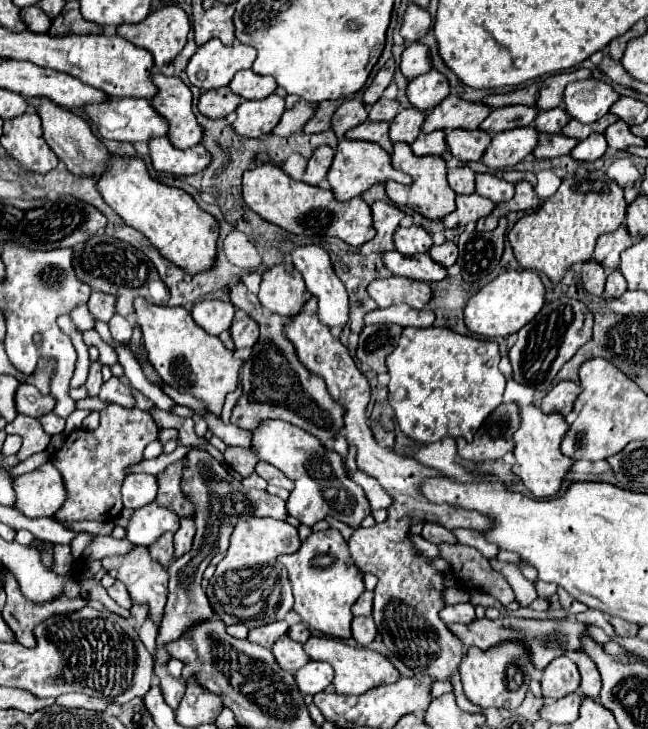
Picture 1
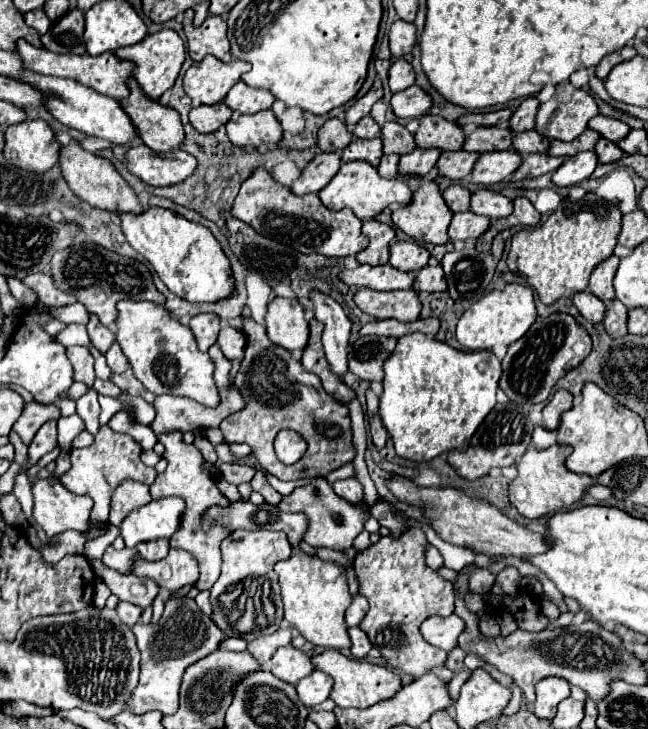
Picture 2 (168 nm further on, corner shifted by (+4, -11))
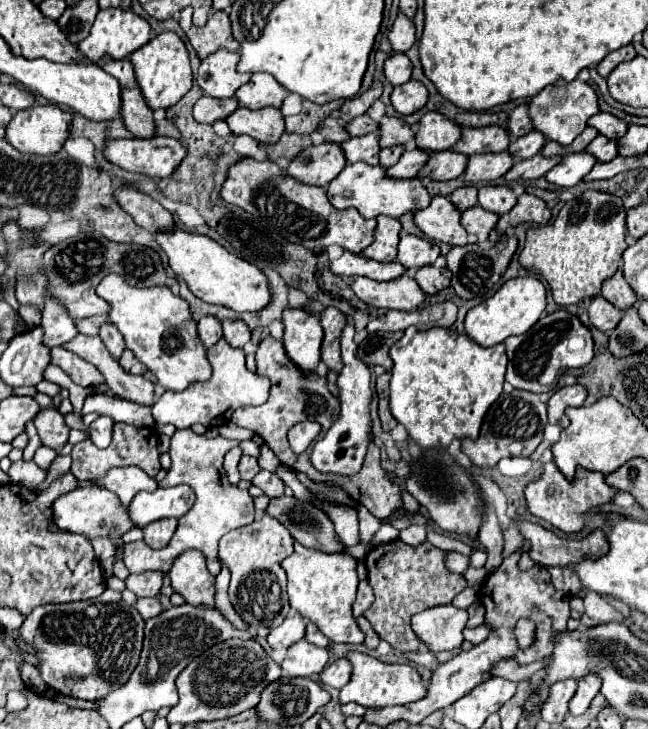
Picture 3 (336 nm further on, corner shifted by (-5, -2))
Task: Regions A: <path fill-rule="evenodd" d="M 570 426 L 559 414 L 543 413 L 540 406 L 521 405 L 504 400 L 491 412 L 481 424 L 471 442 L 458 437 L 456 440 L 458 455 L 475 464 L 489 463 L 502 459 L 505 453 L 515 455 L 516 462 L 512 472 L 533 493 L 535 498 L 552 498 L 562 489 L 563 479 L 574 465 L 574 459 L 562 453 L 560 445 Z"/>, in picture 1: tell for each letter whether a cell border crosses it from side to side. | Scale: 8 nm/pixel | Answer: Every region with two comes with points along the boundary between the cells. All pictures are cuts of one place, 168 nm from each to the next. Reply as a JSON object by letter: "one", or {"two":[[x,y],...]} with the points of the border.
{"A":{"two":[[519,404],[521,419],[518,429],[513,434],[513,451]]}}

